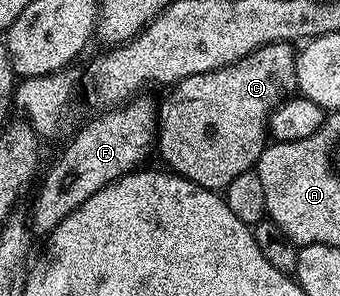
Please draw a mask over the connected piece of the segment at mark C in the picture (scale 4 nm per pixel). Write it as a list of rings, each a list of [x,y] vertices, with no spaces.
[[[267,43],[255,49],[250,55],[247,55],[235,61],[226,67],[220,67],[214,71],[207,73],[199,73],[181,80],[172,88],[173,91],[166,97],[165,101],[161,101],[159,105],[159,155],[166,159],[170,168],[176,169],[185,178],[195,181],[201,187],[210,189],[224,189],[231,181],[235,181],[235,177],[239,177],[239,173],[247,173],[254,170],[259,161],[259,157],[265,152],[267,146],[267,136],[269,135],[269,117],[285,102],[287,92],[285,92],[285,43]]]

